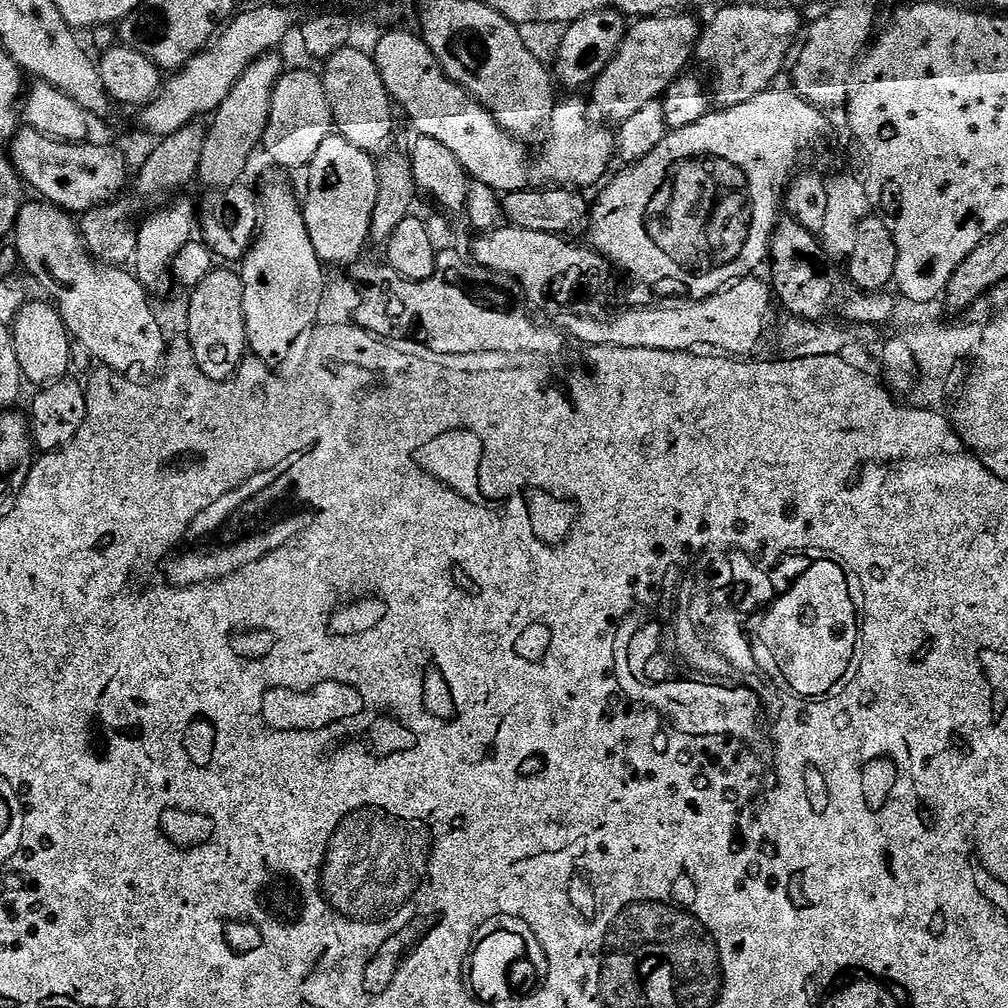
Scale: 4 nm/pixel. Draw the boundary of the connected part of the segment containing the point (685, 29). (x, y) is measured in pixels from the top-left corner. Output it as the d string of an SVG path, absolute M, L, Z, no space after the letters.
M661 14L659 16L645 16L637 19L636 24L627 29L620 49L614 54L614 58L602 70L602 74L591 85L592 100L590 99L590 116L593 121L604 120L609 125L619 126L626 118L631 118L642 110L642 106L657 103L663 97L664 91L680 76L685 75L688 59L694 56L696 41L700 39L702 31L701 21L696 21L692 14Z

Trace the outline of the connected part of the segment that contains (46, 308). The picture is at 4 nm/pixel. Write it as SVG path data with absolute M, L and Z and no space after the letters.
M41 300L23 304L15 322L10 325L20 375L27 383L29 380L35 386L61 383L72 364L72 348L74 349L74 341L69 336L68 327L64 325L59 311L51 303Z

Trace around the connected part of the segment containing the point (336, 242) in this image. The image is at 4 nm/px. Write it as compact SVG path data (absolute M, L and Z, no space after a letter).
M333 134L326 138L326 142L322 142L322 146L318 146L318 154L314 154L314 158L308 163L306 169L308 175L308 197L303 197L302 211L304 214L304 221L306 222L306 230L310 234L310 242L314 242L314 250L318 254L318 258L325 265L331 264L345 264L351 266L357 263L357 260L364 252L364 247L369 247L370 237L368 231L370 230L370 218L374 214L374 202L378 199L378 178L376 177L376 160L373 159L369 153L358 150L358 146L351 145L346 142L346 138L342 138L339 134Z

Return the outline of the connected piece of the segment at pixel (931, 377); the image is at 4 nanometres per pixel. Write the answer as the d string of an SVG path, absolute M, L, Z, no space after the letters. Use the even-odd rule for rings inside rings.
M902 298L895 299L892 320L898 324L901 332L901 340L906 342L910 351L914 353L919 379L932 384L942 383L950 368L950 352L954 352L958 357L964 358L971 351L978 352L982 346L985 325L981 322L970 322L968 320L958 323L955 328L948 326L944 331L940 327L934 326L935 316L932 314L933 307L927 304L914 304Z

